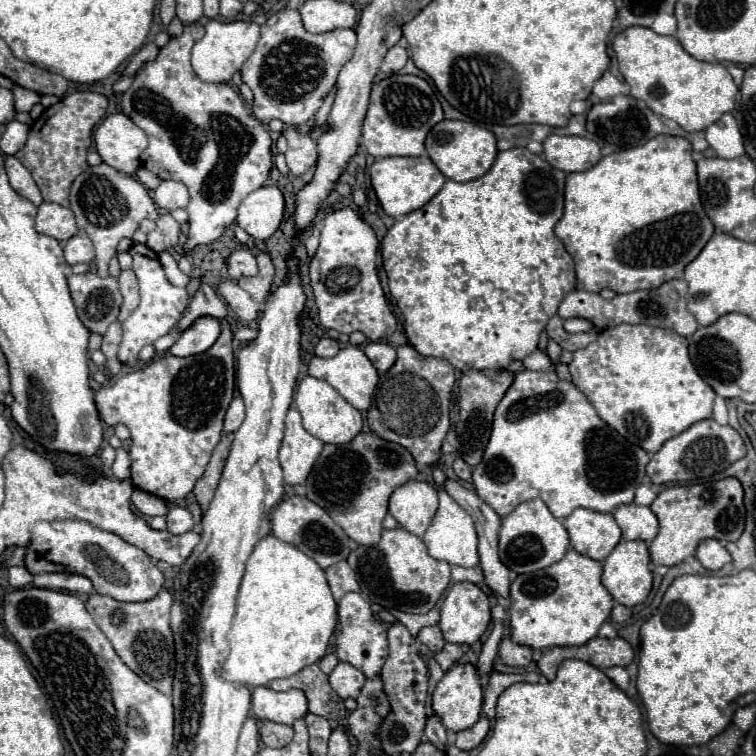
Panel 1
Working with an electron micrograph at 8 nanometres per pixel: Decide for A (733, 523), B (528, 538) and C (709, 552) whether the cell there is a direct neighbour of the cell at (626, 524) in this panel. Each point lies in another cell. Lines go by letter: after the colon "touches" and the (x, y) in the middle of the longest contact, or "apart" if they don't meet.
A: touches (657, 522)
B: apart
C: apart

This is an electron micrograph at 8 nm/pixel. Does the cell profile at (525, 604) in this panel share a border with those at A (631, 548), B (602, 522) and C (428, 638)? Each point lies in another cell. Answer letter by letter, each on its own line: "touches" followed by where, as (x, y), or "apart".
A: touches (604, 586)
B: touches (586, 556)
C: apart

